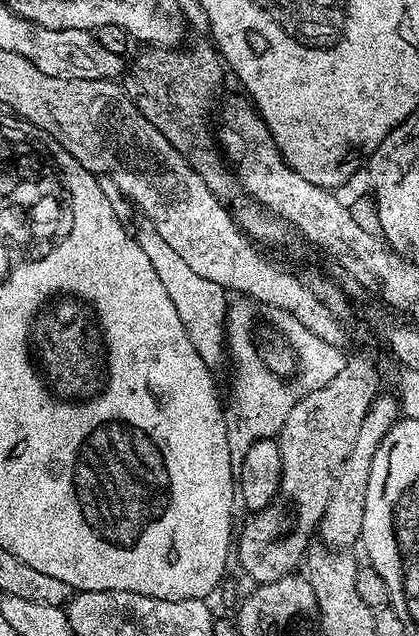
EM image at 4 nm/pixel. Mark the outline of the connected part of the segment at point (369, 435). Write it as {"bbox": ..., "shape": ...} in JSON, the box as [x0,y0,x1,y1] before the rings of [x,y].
{"bbox":[320,394,400,550],"shape":[[[379,394],[375,396],[372,406],[368,406],[368,414],[364,414],[364,422],[360,422],[360,431],[356,433],[356,442],[352,442],[352,451],[344,458],[344,466],[336,474],[336,482],[332,482],[332,498],[328,498],[328,506],[324,506],[324,514],[320,523],[320,536],[325,545],[335,550],[346,550],[349,544],[359,543],[364,526],[364,498],[368,498],[368,478],[372,475],[372,458],[376,458],[376,450],[380,450],[380,442],[392,430],[392,426],[400,419],[397,395]]]}

